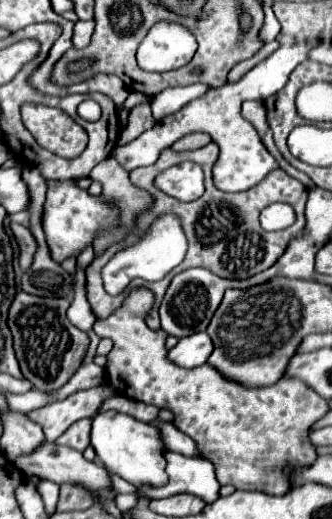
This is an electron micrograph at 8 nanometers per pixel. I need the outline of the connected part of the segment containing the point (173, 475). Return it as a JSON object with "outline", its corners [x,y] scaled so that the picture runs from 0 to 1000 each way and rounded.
{"outline":[[[503,867],[503,933],[491,940],[479,936],[413,936],[413,952],[437,956],[449,963],[467,960],[503,960],[521,952],[587,952],[617,967],[642,967],[660,960],[666,933],[648,925],[642,894],[623,882],[599,879],[551,879],[533,871]]]}

